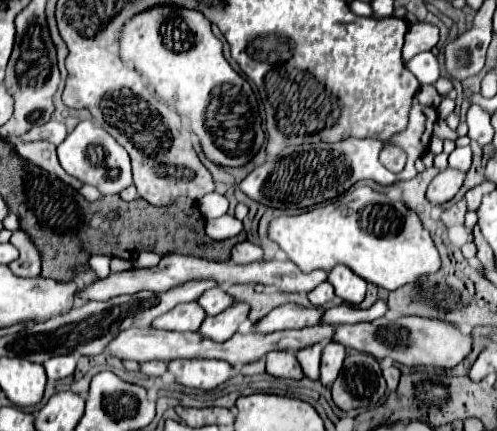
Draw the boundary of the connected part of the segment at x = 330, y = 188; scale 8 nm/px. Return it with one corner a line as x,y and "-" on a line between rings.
414,100
412,112
410,112
410,124
408,124
408,166
400,172
394,174
386,170
380,160
378,160
378,142
368,140
368,138
346,138
336,144
302,144
302,146
288,146
284,148
276,158
266,160
262,166
254,168
240,184
238,188
252,200
278,208
278,210
306,210
312,206
318,206
322,202
328,202
332,198
338,198
344,194
352,184
358,180
374,180
382,186
390,186
398,180
410,180
418,174
416,170
416,160
422,158
428,150
432,134
426,134
426,122
428,114
436,116
436,110
426,110
424,104

